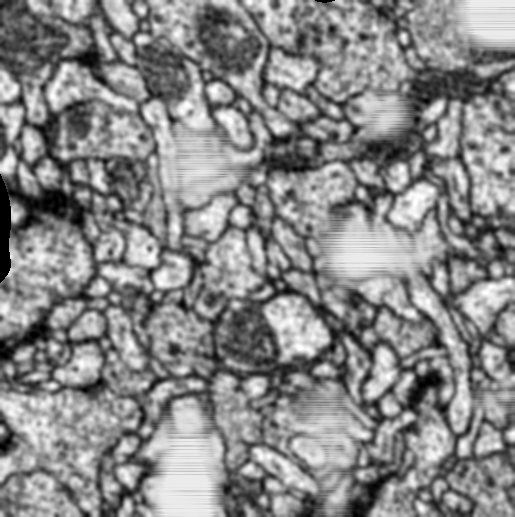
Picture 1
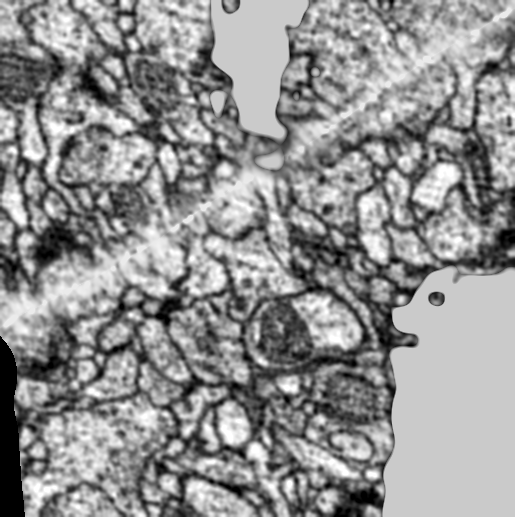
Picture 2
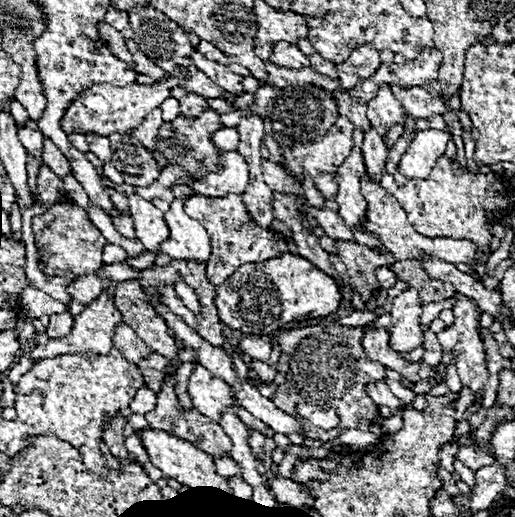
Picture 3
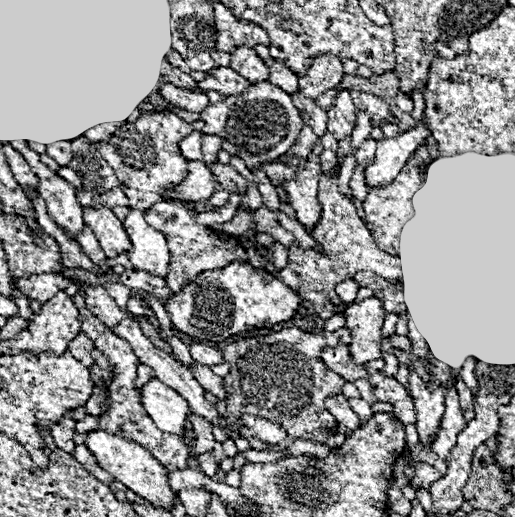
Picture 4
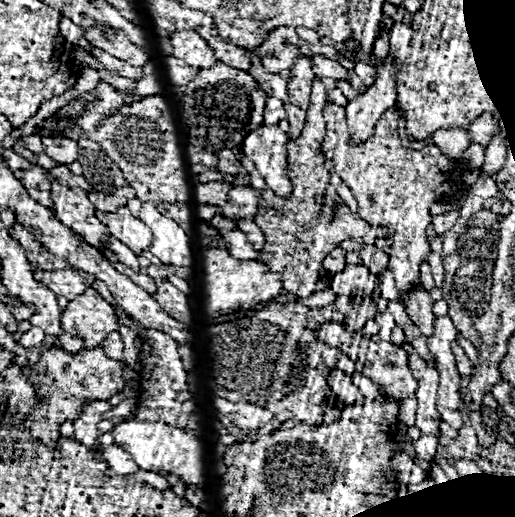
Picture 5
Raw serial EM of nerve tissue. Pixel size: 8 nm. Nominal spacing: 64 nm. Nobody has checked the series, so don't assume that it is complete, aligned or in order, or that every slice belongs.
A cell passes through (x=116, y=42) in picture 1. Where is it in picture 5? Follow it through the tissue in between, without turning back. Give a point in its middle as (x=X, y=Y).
(x=75, y=36)

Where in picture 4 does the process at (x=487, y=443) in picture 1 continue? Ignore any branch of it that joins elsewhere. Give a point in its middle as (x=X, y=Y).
(x=467, y=405)

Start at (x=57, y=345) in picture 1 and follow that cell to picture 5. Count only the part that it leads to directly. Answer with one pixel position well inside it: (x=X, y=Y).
(x=34, y=337)

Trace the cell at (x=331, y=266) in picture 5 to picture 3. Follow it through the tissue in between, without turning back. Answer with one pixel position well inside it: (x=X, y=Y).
(x=387, y=279)

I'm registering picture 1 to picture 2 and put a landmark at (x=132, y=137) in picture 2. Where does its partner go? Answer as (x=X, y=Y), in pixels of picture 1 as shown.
(x=134, y=117)

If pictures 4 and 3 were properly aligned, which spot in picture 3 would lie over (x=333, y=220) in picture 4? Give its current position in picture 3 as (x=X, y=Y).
(x=375, y=207)

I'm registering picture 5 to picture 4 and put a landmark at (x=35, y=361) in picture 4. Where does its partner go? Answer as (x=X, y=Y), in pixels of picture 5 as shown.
(x=62, y=363)

